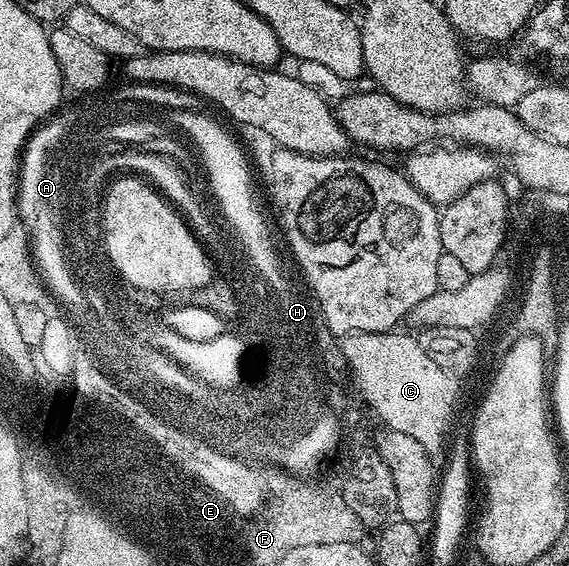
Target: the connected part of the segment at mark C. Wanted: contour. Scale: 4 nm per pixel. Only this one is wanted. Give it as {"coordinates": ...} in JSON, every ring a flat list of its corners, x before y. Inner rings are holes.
{"coordinates":[[354,333,343,336,338,343,350,379,360,390,359,397,372,407,375,418,384,422,397,436,408,436,423,445,434,465,441,464,446,457,448,440,444,430,456,403,456,387,453,376,442,369,432,369,434,361,422,349,415,334,402,333],[396,343,396,349,394,349]]}

